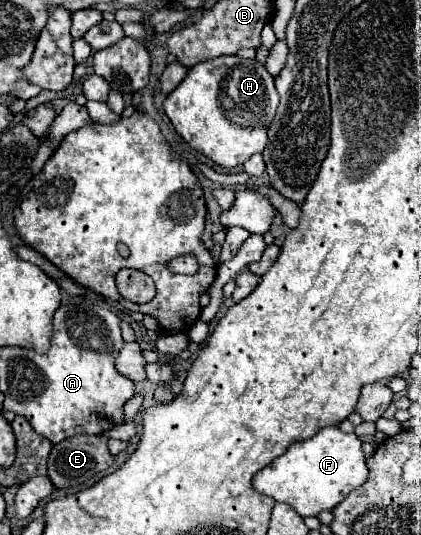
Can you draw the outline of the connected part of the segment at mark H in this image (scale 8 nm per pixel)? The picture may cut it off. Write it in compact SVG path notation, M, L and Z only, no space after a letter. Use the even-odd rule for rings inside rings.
M220 56L194 64L164 100L164 112L176 132L220 166L234 168L266 146L266 130L278 110L274 78L256 58Z

